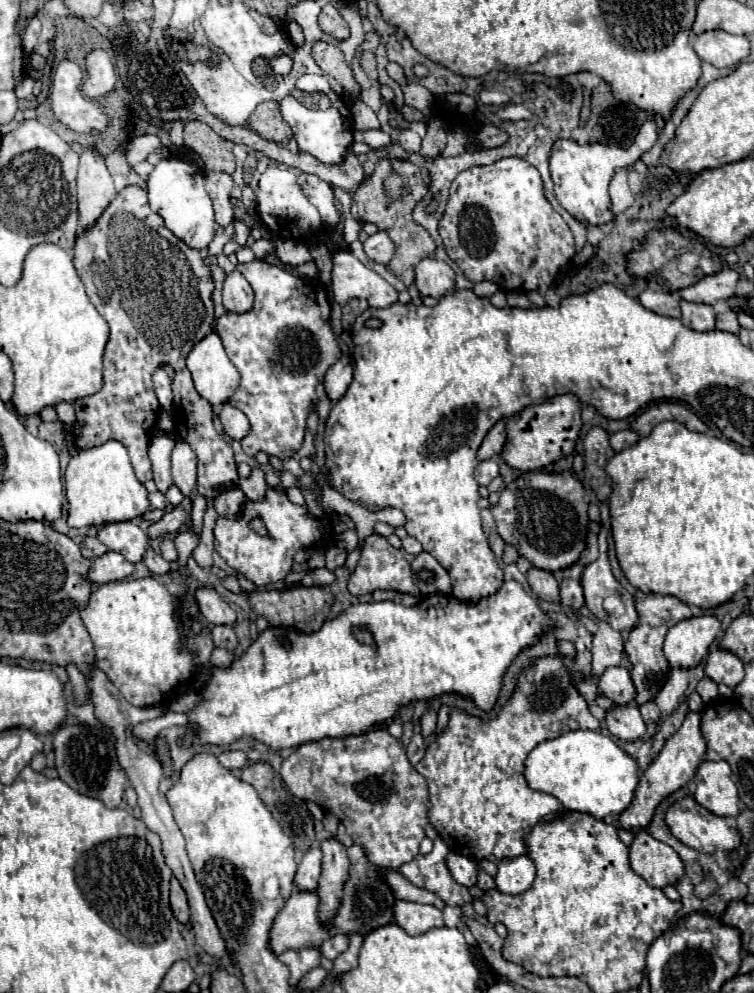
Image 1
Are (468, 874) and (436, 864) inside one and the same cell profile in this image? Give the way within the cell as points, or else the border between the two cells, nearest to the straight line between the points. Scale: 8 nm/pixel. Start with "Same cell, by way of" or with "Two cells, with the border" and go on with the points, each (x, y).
Two cells, with the border (451, 852), (447, 858), (450, 873), (460, 885), (469, 888)

